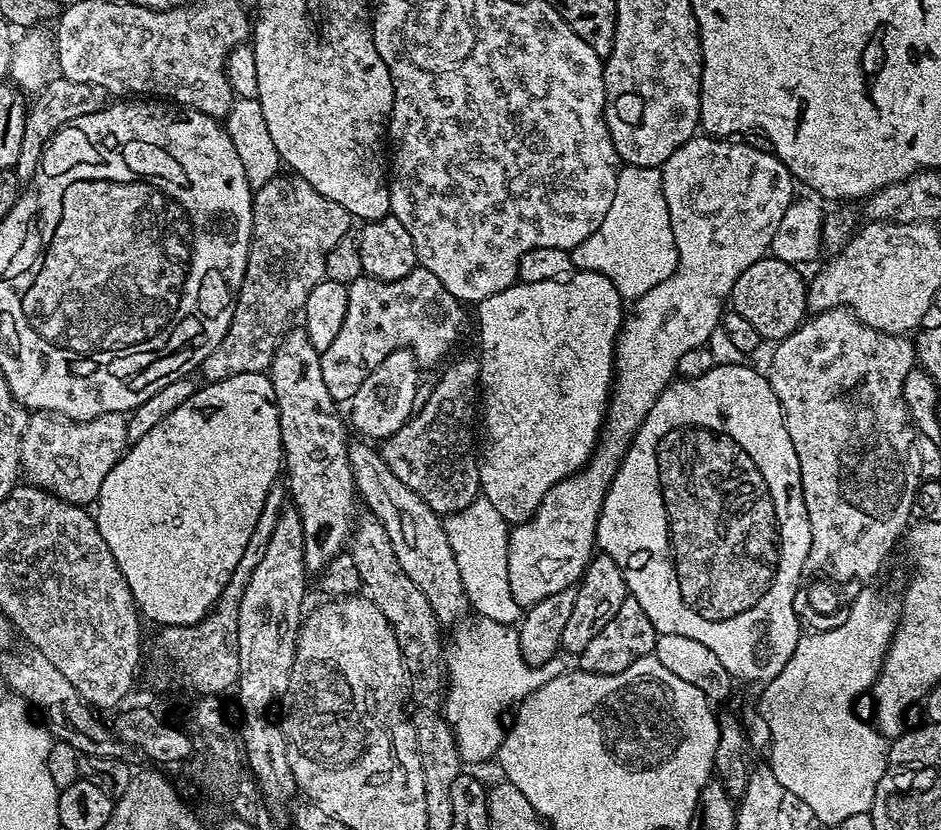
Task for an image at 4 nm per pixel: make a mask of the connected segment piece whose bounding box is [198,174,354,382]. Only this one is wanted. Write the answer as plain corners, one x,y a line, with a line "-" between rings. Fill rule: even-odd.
279,174
266,182
261,189
254,192
252,198
252,241
248,247
248,261
246,262
246,270
244,271
244,281
240,287
240,292
236,295
236,305
234,306
234,314
230,326
226,330
226,334
222,338
222,342
218,342
210,355
207,356
198,369
199,375
204,375
203,378
208,382
217,380
225,380
226,378
234,378
234,374
246,374
247,372
263,372
267,373
268,367
272,364
274,354
280,345
280,339
284,337
285,332
289,331
290,325
293,323
292,315
299,313
304,307
306,298
310,298
310,290
314,290
314,286
318,286
318,282
322,282
326,277
326,254
330,254
330,250
334,250
334,246
338,246
338,242
343,236
349,235
351,224
354,224
354,217
342,210
342,206
338,206
338,202
330,202
330,198
326,198
322,194
318,194
318,190
314,190
314,186
310,186
310,182
306,182
302,177
295,174

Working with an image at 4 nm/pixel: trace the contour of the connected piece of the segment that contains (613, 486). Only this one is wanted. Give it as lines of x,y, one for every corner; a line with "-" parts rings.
747,363
718,364
706,370
702,378
676,378
666,390
662,390
658,402
650,406
650,414
646,414
642,426
632,437
632,445
620,461
614,482
610,482
610,490
596,519
596,548
618,562
630,595
636,599
638,606
642,606
642,610
646,610
646,618
654,622
657,633
682,634
683,637
694,638
712,650
737,681
749,680
752,684
763,686
782,674
782,666
790,662
802,635
802,625
794,610
794,598
800,587
806,554
810,554
810,518
806,514
806,502
802,494
798,454
794,454
794,442
790,442
782,406
767,375
748,367

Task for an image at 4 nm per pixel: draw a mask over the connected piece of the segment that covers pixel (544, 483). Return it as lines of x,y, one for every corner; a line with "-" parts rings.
576,270
563,280
529,284
517,282
498,294
490,294
490,298
481,300
475,305
476,320
480,323
478,388
482,393
482,420
484,416
484,449
482,447
479,449
479,459
476,461
480,475
480,492
492,503
494,510
502,514
502,518
508,521
509,525
515,526
529,520
538,510
546,490
550,490
550,486
562,482
567,476
574,475
592,456
596,441
600,439
600,430
604,426
604,413
608,411
608,397
612,390
614,375
616,336
620,333
620,326
624,323
626,315
625,309
620,309
620,304
622,305
622,298
608,278
597,272

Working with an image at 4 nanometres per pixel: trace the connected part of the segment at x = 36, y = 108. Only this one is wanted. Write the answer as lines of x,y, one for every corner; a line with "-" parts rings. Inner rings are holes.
63,78
49,79
48,85
39,92
38,97
28,109
26,130
22,133
22,150
18,150
18,162
14,169
16,177
21,182
31,181
40,166
44,147
52,139
52,135
62,125
69,124
74,118
101,112
108,107
109,103
110,93
102,90
102,86
94,86
90,82
70,82

